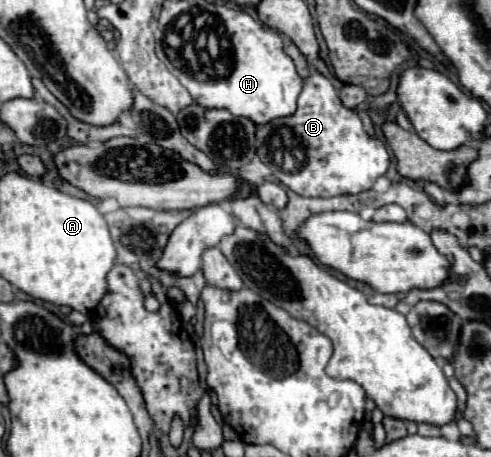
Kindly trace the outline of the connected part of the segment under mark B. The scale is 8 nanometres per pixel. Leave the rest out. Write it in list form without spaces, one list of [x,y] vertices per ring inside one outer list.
[[[317,69],[303,79],[297,111],[257,127],[255,141],[257,157],[273,171],[273,177],[303,197],[363,193],[389,169],[389,153],[385,145],[365,133],[357,113],[341,105],[337,89]]]

